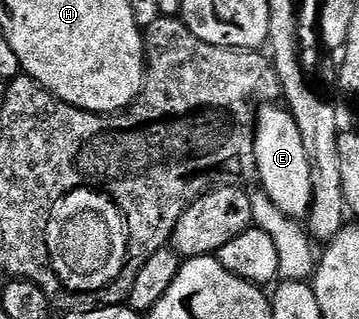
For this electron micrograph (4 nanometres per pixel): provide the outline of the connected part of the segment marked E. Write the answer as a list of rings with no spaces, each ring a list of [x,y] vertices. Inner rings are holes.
[[[263,103],[258,106],[257,116],[255,118],[255,172],[257,174],[257,181],[262,192],[269,195],[269,199],[273,199],[273,203],[277,203],[277,207],[281,207],[281,211],[285,211],[289,216],[296,219],[303,219],[308,216],[311,207],[311,196],[313,195],[312,184],[310,183],[310,171],[308,157],[305,156],[304,144],[301,141],[301,131],[298,130],[297,123],[294,121],[294,116],[290,110],[279,103]]]

